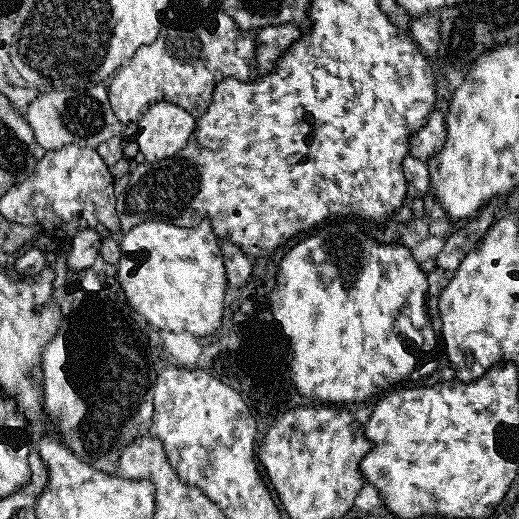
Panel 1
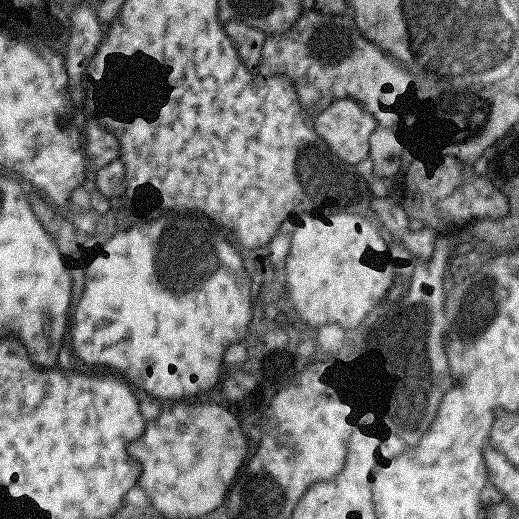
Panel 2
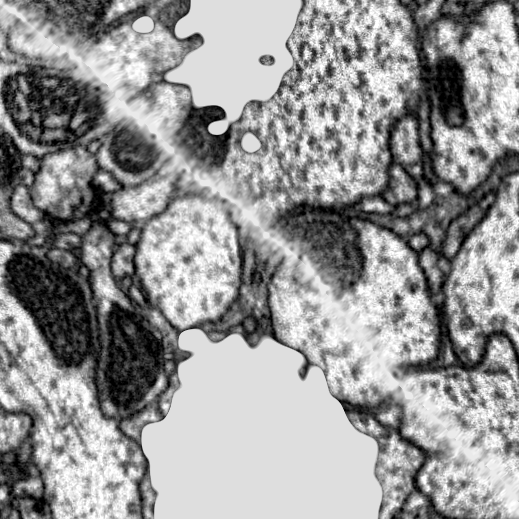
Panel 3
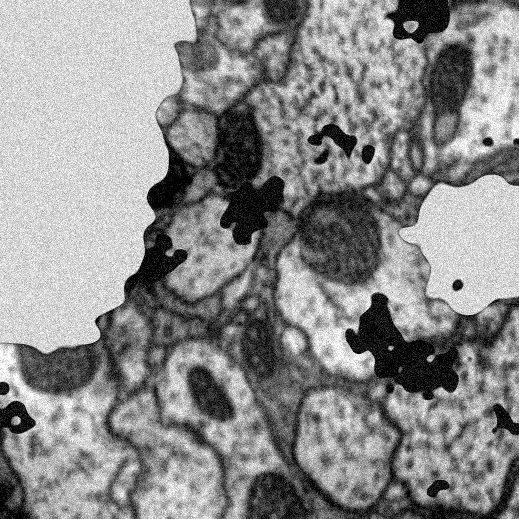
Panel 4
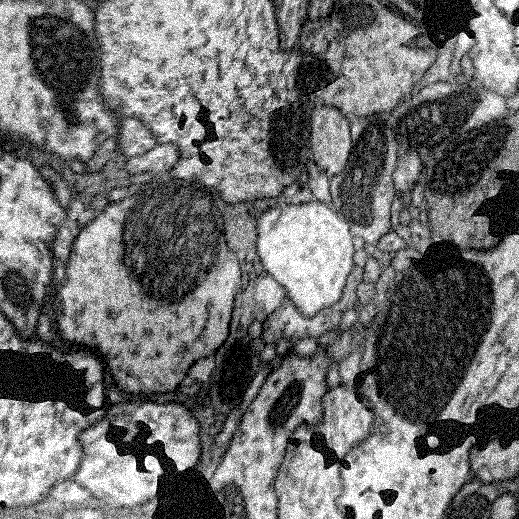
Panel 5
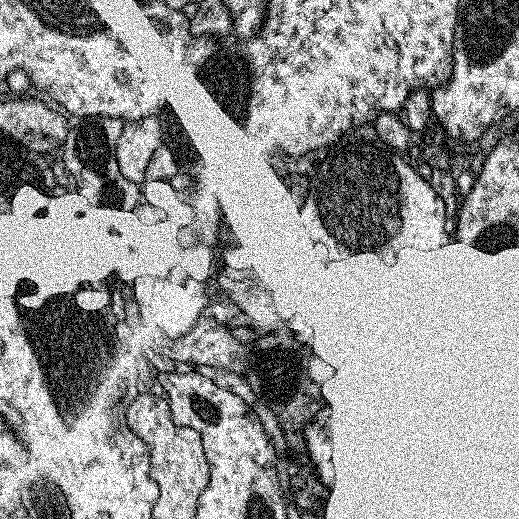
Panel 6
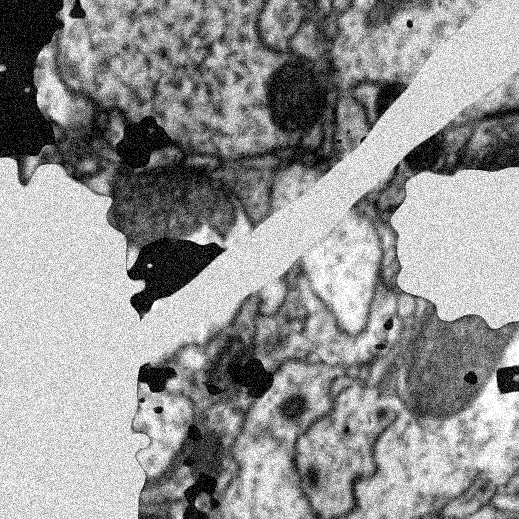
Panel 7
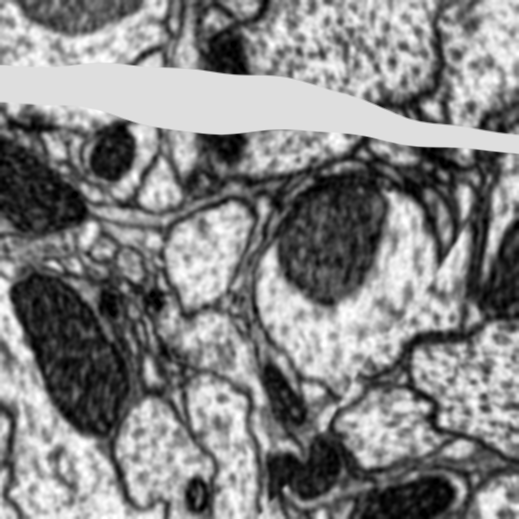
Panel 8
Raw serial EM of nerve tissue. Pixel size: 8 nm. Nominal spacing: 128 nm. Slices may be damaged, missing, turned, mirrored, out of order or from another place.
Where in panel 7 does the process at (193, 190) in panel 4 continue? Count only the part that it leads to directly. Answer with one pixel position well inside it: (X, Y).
(314, 138)

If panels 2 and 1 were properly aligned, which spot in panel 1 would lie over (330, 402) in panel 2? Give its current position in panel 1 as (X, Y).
(191, 403)

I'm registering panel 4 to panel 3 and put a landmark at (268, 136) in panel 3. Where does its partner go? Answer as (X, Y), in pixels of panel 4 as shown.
(294, 154)

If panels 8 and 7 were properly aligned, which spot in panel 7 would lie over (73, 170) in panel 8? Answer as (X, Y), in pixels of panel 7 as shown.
(447, 160)

